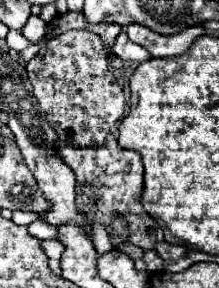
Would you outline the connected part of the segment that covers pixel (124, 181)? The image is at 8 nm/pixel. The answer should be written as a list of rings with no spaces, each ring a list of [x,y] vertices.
[[[111,133],[107,135],[107,141],[103,145],[93,145],[85,149],[65,145],[65,141],[61,139],[57,139],[55,145],[59,145],[59,157],[67,161],[67,165],[73,169],[77,177],[75,205],[79,207],[79,213],[85,215],[85,221],[89,225],[99,221],[107,229],[107,225],[111,225],[111,217],[115,217],[115,213],[123,213],[123,217],[127,217],[127,229],[131,229],[133,245],[141,247],[143,251],[151,251],[155,243],[163,241],[163,229],[141,205],[143,163],[137,151],[121,149]]]

